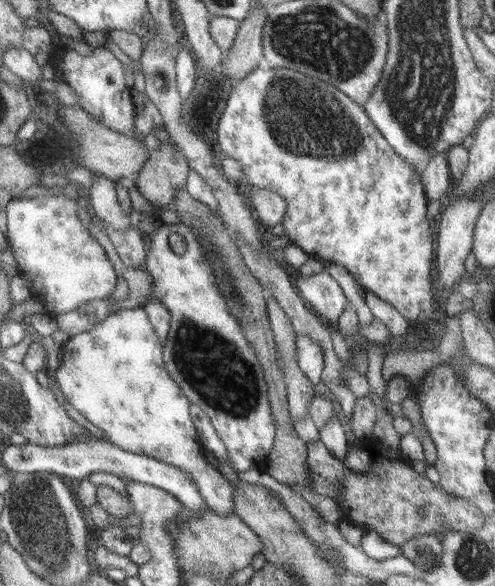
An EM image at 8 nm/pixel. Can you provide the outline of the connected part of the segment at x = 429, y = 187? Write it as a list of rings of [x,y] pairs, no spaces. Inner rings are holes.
[[[437,153],[429,159],[421,170],[426,196],[431,201],[444,200],[446,190],[451,184],[451,176],[445,153]]]

